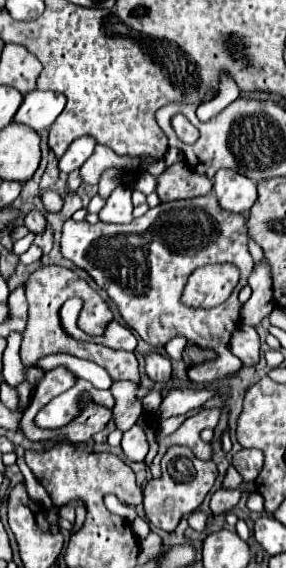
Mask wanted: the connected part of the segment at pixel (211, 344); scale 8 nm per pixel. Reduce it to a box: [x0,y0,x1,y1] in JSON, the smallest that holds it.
[60,194,254,384]

